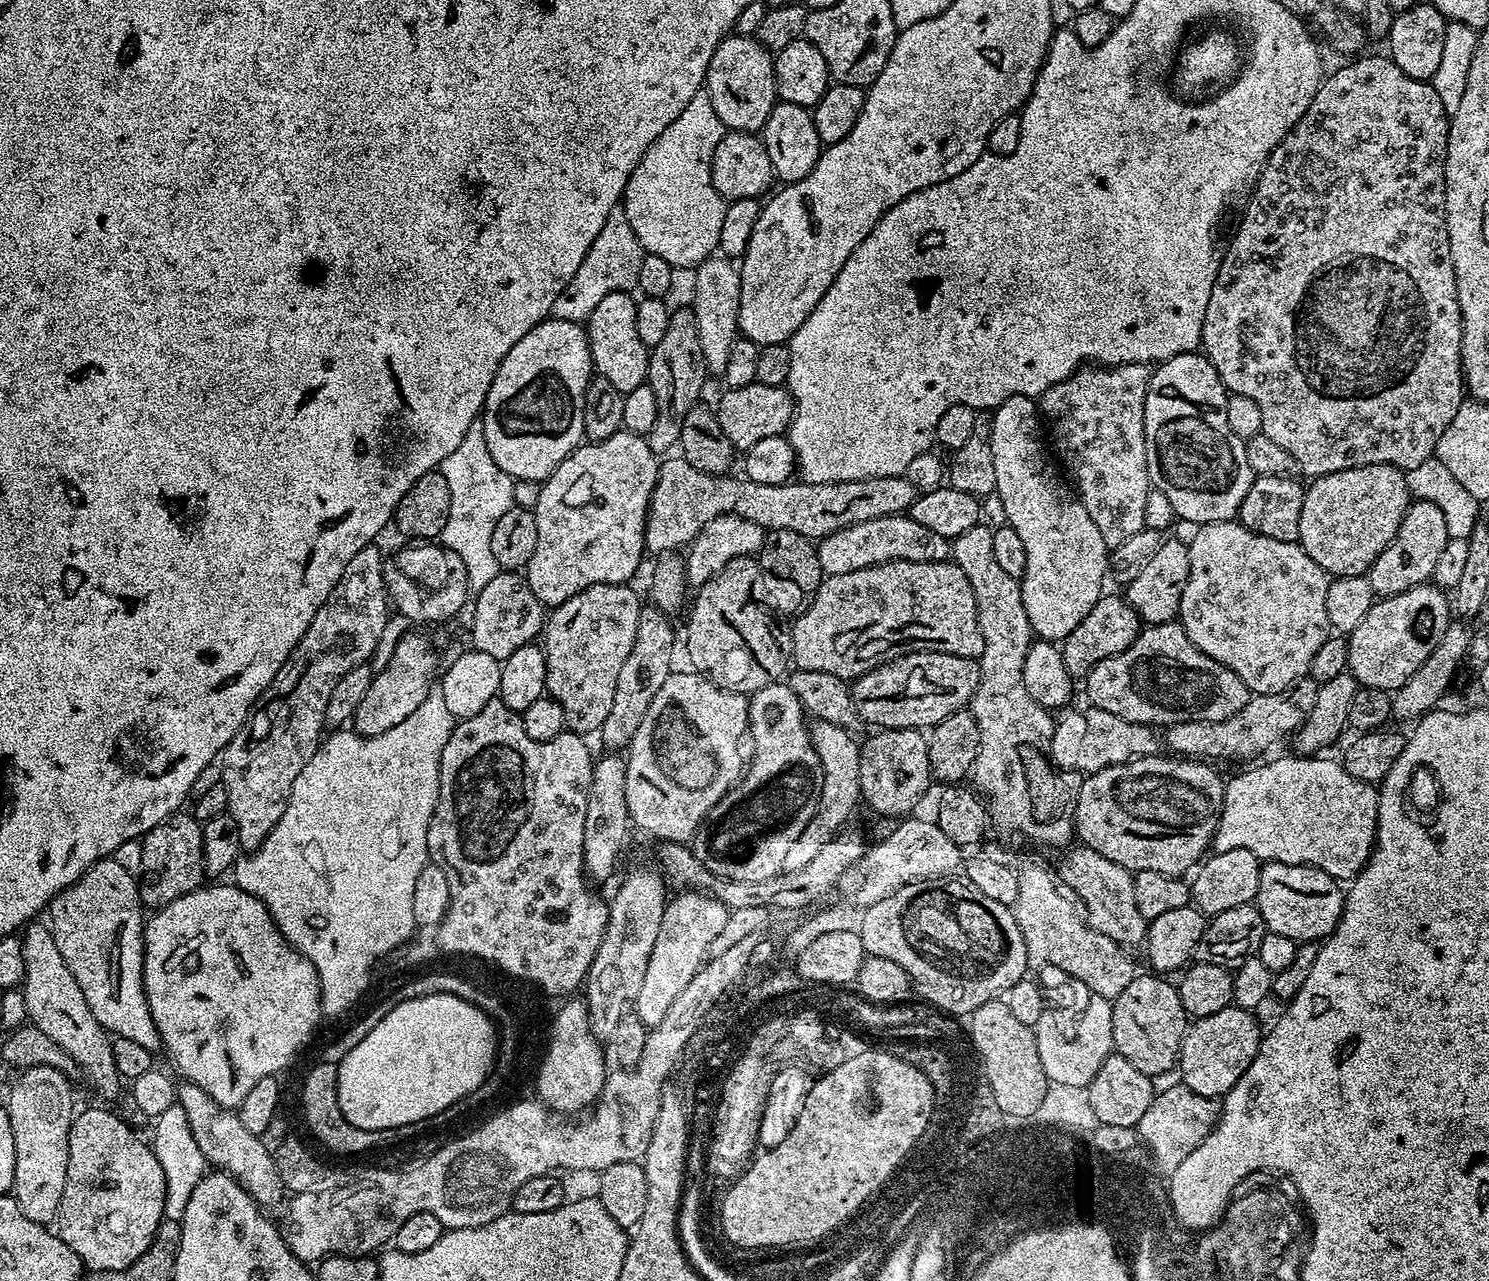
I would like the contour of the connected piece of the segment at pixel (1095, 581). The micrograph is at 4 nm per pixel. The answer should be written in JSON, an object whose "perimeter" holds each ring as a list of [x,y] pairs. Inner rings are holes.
{"perimeter":[[[1011,396],[1006,402],[995,405],[993,412],[996,413],[992,416],[992,432],[989,431],[987,437],[990,454],[994,454],[995,495],[1002,498],[1007,527],[1018,530],[1018,538],[1022,538],[1022,546],[1026,546],[1026,570],[1020,581],[1026,618],[1030,618],[1032,631],[1039,639],[1063,642],[1105,591],[1104,576],[1106,580],[1110,550],[1102,542],[1094,518],[1086,514],[1086,506],[1082,506],[1077,493],[1060,481],[1057,465],[1048,461],[1046,432],[1038,415],[1037,401],[1030,396]]]}

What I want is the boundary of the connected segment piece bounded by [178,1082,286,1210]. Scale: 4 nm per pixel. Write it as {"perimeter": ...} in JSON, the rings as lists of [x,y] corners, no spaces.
{"perimeter":[[[191,1082],[179,1085],[178,1103],[182,1106],[182,1110],[186,1110],[186,1122],[190,1122],[190,1132],[194,1134],[194,1142],[198,1142],[198,1150],[202,1150],[205,1161],[213,1169],[227,1172],[228,1175],[234,1177],[237,1184],[241,1184],[256,1199],[261,1209],[276,1207],[279,1209],[285,1203],[286,1189],[270,1150],[264,1145],[261,1137],[250,1134],[250,1130],[246,1130],[246,1126],[242,1126],[239,1115],[233,1109],[221,1108],[218,1102],[214,1102],[214,1098],[210,1098],[210,1094],[206,1094],[203,1086]]]}

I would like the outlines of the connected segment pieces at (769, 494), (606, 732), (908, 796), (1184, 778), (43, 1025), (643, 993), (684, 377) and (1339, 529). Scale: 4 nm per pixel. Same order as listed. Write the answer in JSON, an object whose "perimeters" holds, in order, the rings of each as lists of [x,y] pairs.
{"perimeters":[[[[683,458],[675,459],[665,459],[661,463],[648,503],[644,546],[649,553],[675,553],[680,550],[676,548],[683,549],[691,545],[699,532],[710,522],[714,522],[714,518],[730,515],[746,518],[766,530],[794,530],[807,540],[819,542],[858,522],[903,515],[911,509],[920,493],[904,476],[879,476],[825,484],[763,484],[747,478],[735,480],[732,474],[699,472]]],[[[644,606],[640,609],[638,634],[634,634],[634,646],[630,646],[630,655],[622,662],[622,671],[618,674],[618,682],[614,686],[614,703],[610,706],[610,714],[606,714],[606,722],[602,722],[598,739],[608,750],[624,750],[632,743],[634,734],[638,734],[638,726],[642,726],[642,717],[650,702],[654,702],[654,694],[662,687],[662,682],[674,671],[672,664],[672,624],[667,615],[655,606]]],[[[881,728],[873,731],[868,741],[860,747],[860,795],[880,816],[904,818],[924,796],[928,783],[933,783],[932,767],[928,758],[928,736],[919,728]]],[[[1164,755],[1143,756],[1085,775],[1076,799],[1074,836],[1083,847],[1118,862],[1127,872],[1154,870],[1183,877],[1212,848],[1224,805],[1225,781],[1203,759]]],[[[33,922],[23,929],[22,947],[24,949],[24,978],[22,981],[22,991],[26,1010],[31,1027],[42,1030],[50,1042],[54,1042],[65,1052],[78,1069],[81,1068],[86,1075],[92,1079],[92,1084],[104,1096],[112,1096],[122,1085],[122,1078],[116,1073],[114,1066],[114,1050],[112,1049],[113,1037],[94,1018],[90,1011],[90,1005],[86,1003],[86,997],[82,995],[82,989],[78,987],[78,981],[74,979],[74,974],[70,974],[70,966],[66,966],[66,958],[58,951],[58,942],[54,942],[52,929],[47,923]]],[[[699,890],[681,891],[673,900],[671,897],[665,903],[662,926],[658,926],[658,938],[654,938],[654,950],[650,950],[650,962],[647,963],[646,974],[642,977],[642,990],[638,990],[638,998],[634,1005],[636,1015],[645,1025],[651,1026],[662,1022],[662,1018],[666,1018],[666,1010],[670,1010],[678,994],[686,990],[690,980],[698,974],[704,961],[708,959],[714,938],[718,938],[718,934],[726,930],[726,918],[729,911],[729,908],[722,902],[718,902],[712,896]]],[[[691,307],[675,309],[666,326],[666,334],[658,341],[658,346],[650,349],[648,354],[648,379],[646,383],[654,390],[654,399],[658,402],[658,418],[654,426],[646,433],[650,450],[663,454],[677,447],[680,442],[682,422],[690,409],[697,407],[700,391],[704,388],[706,371],[698,329],[695,325],[695,314]]],[[[1367,464],[1315,477],[1304,490],[1298,543],[1329,577],[1363,576],[1394,538],[1409,503],[1405,473],[1392,464]]]]}

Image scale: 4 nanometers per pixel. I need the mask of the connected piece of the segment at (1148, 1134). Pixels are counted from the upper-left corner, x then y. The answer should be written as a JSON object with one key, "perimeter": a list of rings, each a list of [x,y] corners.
{"perimeter":[[[1176,1082],[1176,1085],[1170,1086],[1160,1091],[1153,1097],[1150,1109],[1146,1110],[1137,1124],[1137,1134],[1139,1139],[1145,1144],[1149,1155],[1157,1169],[1164,1174],[1170,1174],[1182,1164],[1183,1159],[1196,1150],[1209,1134],[1216,1123],[1219,1123],[1220,1112],[1223,1103],[1217,1097],[1194,1094],[1182,1082]]]}

